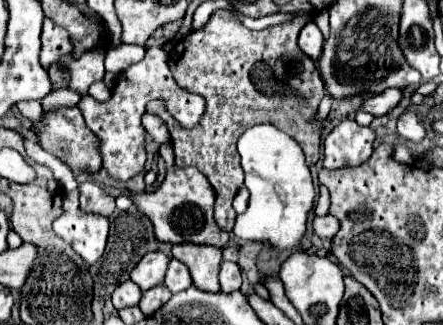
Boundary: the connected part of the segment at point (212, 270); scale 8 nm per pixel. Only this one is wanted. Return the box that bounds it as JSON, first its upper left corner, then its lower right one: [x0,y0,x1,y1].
[171,243,221,291]

